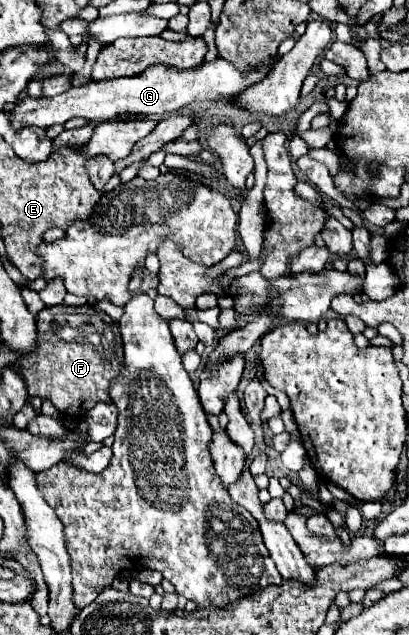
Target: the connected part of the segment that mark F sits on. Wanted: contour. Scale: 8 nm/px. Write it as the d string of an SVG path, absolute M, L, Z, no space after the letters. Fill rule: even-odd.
M91 305L47 307L37 315L39 349L23 361L23 377L27 381L29 397L37 395L49 399L61 415L81 419L99 401L113 403L109 389L111 381L123 369L123 343L119 325L103 311ZM79 339L79 341L67 341Z

